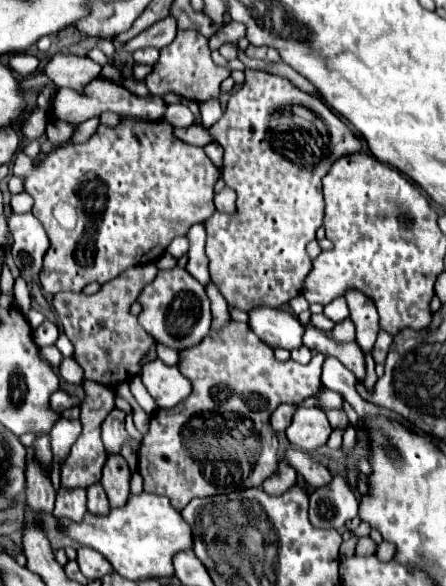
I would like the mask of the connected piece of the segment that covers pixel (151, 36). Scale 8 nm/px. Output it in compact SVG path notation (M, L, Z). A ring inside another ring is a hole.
M164 17L164 19L160 19L156 25L150 25L144 33L140 33L140 35L136 35L134 39L130 39L128 41L128 51L132 53L132 51L136 51L136 49L140 49L140 47L156 47L156 49L160 49L160 47L164 47L164 45L168 45L174 37L176 37L176 17Z

